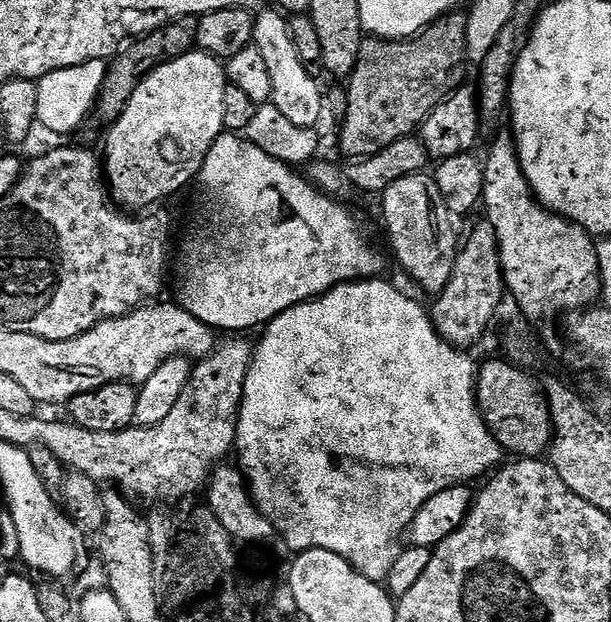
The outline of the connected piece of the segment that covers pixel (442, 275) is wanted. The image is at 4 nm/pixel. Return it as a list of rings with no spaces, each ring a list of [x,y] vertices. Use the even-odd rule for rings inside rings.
[[[416,172],[407,178],[399,178],[399,182],[391,182],[391,186],[387,186],[385,191],[380,193],[379,200],[381,200],[381,216],[385,219],[385,232],[389,235],[389,242],[393,246],[393,252],[397,255],[398,260],[401,262],[402,268],[415,280],[417,284],[425,292],[433,292],[432,294],[439,294],[446,286],[447,282],[451,282],[451,270],[455,270],[455,254],[457,253],[457,246],[459,243],[459,228],[455,223],[455,217],[452,212],[447,210],[447,202],[443,202],[443,194],[439,194],[439,186],[436,179],[432,175],[422,174]]]

